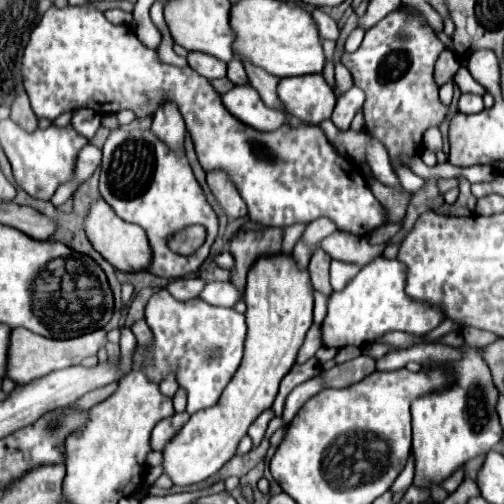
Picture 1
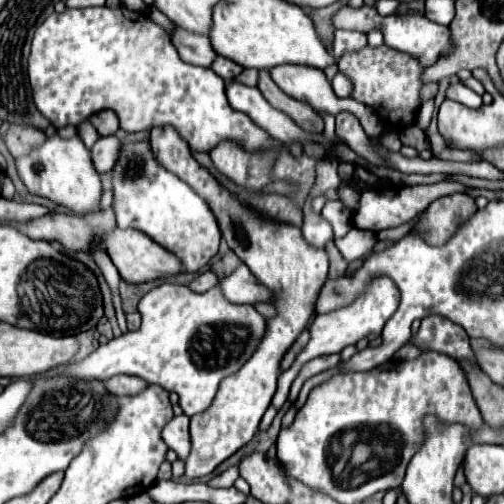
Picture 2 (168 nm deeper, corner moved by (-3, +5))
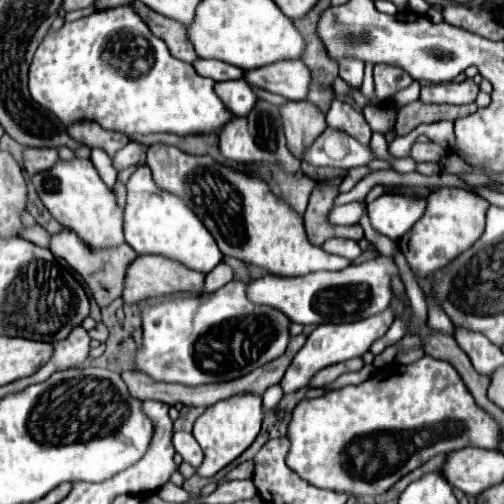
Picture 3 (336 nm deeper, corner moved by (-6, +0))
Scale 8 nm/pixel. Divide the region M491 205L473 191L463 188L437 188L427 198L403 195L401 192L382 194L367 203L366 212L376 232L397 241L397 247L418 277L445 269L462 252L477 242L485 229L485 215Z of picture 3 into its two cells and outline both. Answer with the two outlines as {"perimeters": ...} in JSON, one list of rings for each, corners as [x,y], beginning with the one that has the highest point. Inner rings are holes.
{"perimeters":[[[[437,188],[427,196],[426,212],[412,229],[397,241],[397,247],[418,277],[445,269],[462,252],[477,242],[485,229],[485,215],[491,205],[473,191],[463,188]]],[[[401,192],[382,194],[367,203],[366,212],[376,232],[398,241],[421,220],[427,208],[427,198],[403,195]]]]}

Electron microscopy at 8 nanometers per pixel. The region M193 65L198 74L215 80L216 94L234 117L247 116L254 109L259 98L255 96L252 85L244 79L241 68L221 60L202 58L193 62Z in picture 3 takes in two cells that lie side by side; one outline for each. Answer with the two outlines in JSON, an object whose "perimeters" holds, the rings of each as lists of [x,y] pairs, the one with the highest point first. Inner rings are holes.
{"perimeters":[[[[202,59],[193,62],[194,69],[201,76],[208,77],[215,82],[241,80],[244,78],[244,71],[227,62],[214,59]]],[[[244,78],[216,82],[214,90],[226,105],[226,109],[230,110],[234,117],[244,117],[250,114],[259,100],[252,90],[252,85]]]]}

